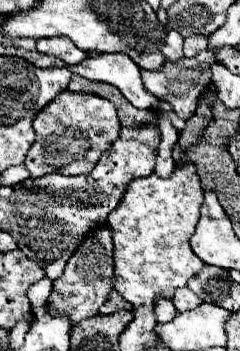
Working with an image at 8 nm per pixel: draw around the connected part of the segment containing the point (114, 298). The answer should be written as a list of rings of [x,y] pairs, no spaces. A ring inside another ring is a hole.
[[[113,290],[107,296],[105,304],[99,308],[99,314],[111,314],[111,312],[117,312],[117,310],[131,310],[131,306],[129,306],[129,302],[117,290]]]

